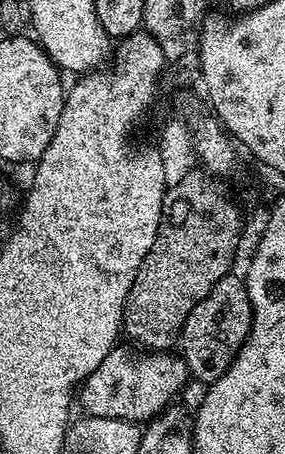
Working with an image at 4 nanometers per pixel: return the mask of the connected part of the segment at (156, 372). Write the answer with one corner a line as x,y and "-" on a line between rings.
115,346
108,358
96,366
96,370
80,385
80,404
87,408
89,415
94,418
105,418
107,420
129,420
131,422
149,422
166,411
175,403
174,395
185,386
188,381
186,362
181,355
171,353
166,350
142,350
139,356
133,356
128,349
123,346

